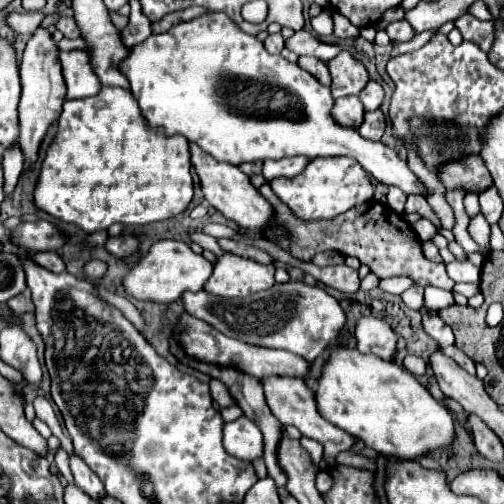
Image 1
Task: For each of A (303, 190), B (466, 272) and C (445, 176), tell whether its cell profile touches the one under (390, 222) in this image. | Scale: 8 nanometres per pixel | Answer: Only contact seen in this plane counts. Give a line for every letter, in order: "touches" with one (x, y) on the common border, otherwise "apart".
A: touches (310, 219)
B: touches (448, 274)
C: apart

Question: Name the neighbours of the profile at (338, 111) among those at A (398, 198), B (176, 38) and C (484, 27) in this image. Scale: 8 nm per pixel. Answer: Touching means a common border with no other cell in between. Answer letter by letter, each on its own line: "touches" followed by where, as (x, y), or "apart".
A: apart
B: touches (338, 121)
C: apart

